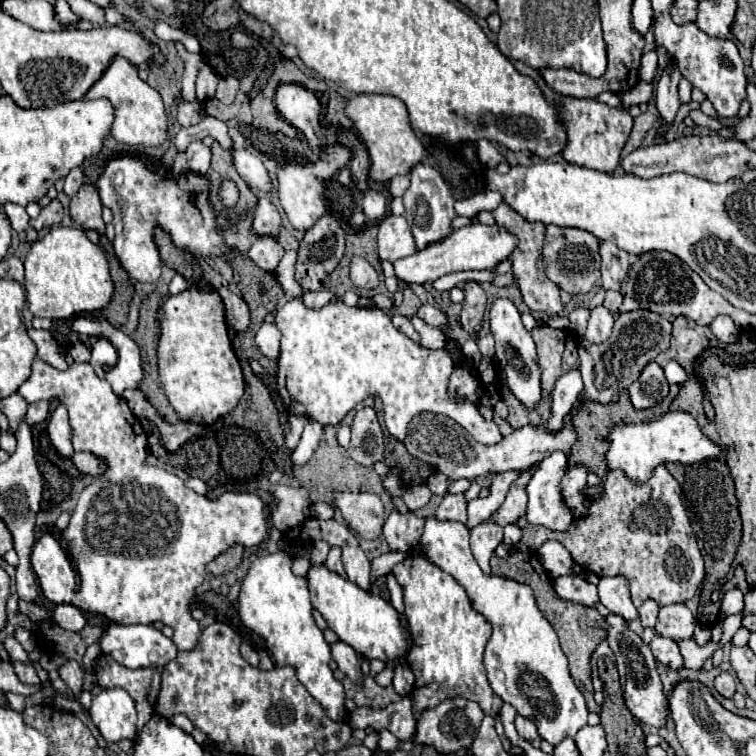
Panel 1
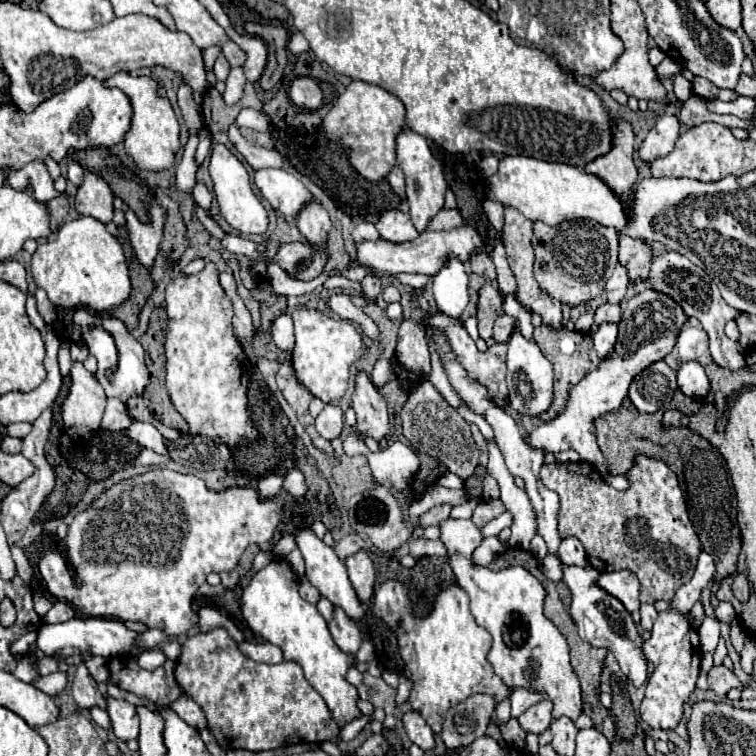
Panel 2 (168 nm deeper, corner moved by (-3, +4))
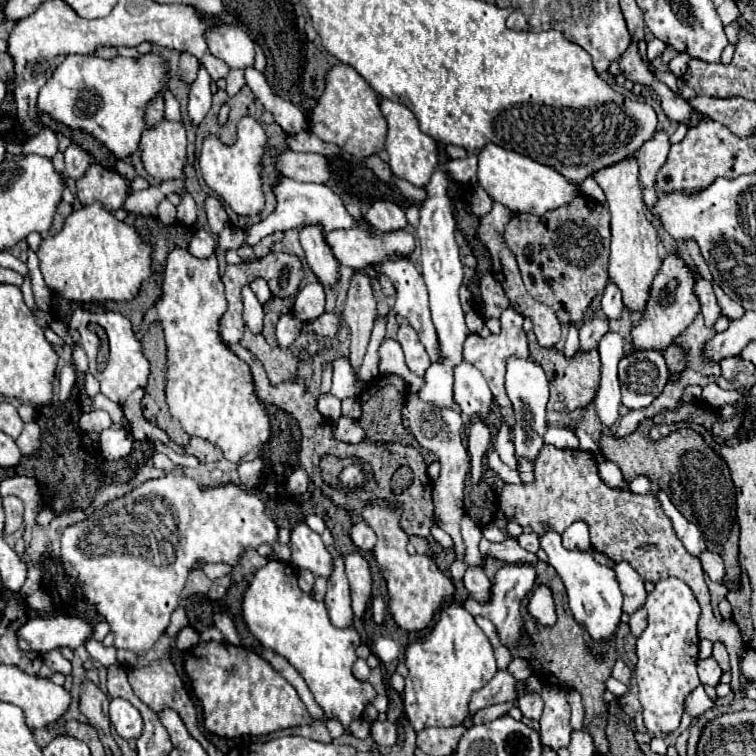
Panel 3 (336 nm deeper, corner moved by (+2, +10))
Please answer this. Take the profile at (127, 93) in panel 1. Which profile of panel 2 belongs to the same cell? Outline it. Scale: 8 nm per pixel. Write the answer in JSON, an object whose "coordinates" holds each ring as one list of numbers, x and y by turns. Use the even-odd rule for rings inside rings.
{"coordinates":[[120,71,104,81,104,87,116,87,124,91,132,103,132,125,124,137,124,147,128,155,142,167,162,171,174,163,174,153,180,149,180,125,168,103,168,99,158,95,158,81,154,77,132,77,128,71]]}

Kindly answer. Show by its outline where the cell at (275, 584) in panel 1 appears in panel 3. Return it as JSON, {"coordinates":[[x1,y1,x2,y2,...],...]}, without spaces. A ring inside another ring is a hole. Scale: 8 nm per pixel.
{"coordinates":[[271,559,255,573,243,597,243,619,263,647,285,657,301,673,325,717,341,721,345,729,363,717,365,705,371,703,377,693,371,683,359,681,351,673,357,661,355,647,361,637,353,627,337,629,331,625,325,603,315,601,299,589,297,573,289,563]]}

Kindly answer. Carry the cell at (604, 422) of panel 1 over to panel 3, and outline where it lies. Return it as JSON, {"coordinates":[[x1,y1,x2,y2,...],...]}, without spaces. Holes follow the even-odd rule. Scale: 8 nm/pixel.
{"coordinates":[[653,419,643,421,637,431,623,439,615,439,611,435,601,437,601,453,619,465,625,479,635,479,645,475,661,485,661,489,669,495,673,505,693,521,705,537,707,549,719,553,725,559,727,571,727,587,729,591,741,589,741,565,739,565,739,523,737,523,737,503,735,503,735,487,729,479,729,469,723,459,719,459,713,449,703,441,703,437,691,429,679,429,661,441,653,443,649,439,649,429,653,427]]}

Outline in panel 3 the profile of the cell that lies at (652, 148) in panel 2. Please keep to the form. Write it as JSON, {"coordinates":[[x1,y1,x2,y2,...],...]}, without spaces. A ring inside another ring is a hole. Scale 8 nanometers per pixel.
{"coordinates":[[657,131,651,141,647,141,639,153,637,153,637,165,639,165,639,179,643,187,643,199,649,209,657,203,657,191,655,191,655,175,665,163,669,153,669,137,665,131]]}

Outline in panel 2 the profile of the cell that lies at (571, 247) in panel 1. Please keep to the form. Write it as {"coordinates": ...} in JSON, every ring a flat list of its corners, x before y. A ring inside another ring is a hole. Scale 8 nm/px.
{"coordinates":[[590,219,564,221,554,227,536,221,532,245,536,251,536,281,550,297,568,305,580,305,600,295,618,261,618,231,602,227]]}

